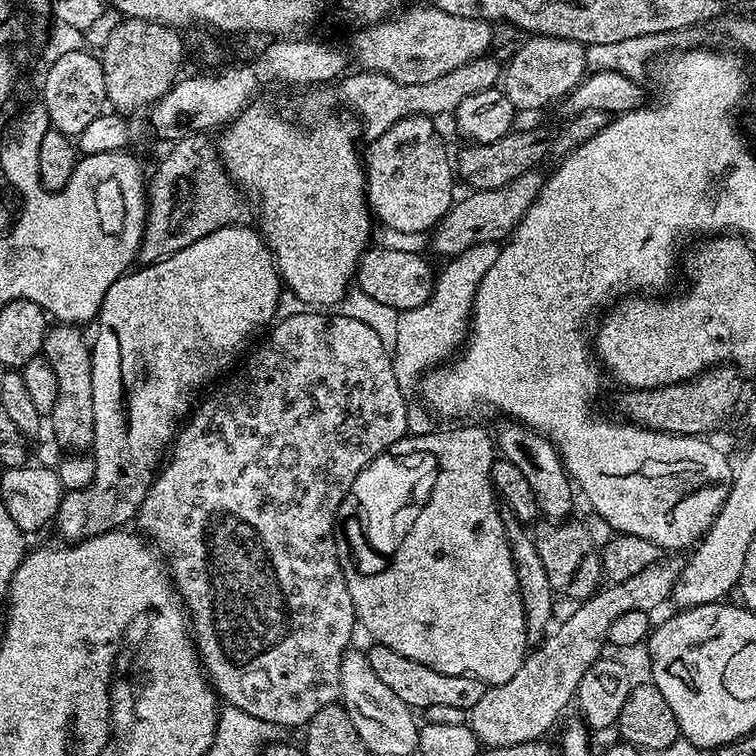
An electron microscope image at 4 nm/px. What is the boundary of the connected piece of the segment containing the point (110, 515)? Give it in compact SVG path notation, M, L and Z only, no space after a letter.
M229 226L214 230L214 234L206 234L206 238L198 238L198 242L194 242L194 246L186 246L186 250L178 250L172 256L165 256L157 260L155 264L140 266L125 275L119 276L110 286L110 290L106 290L106 298L102 302L99 317L94 324L94 327L96 327L96 341L93 339L90 344L92 349L91 382L93 383L94 401L94 442L91 449L95 458L95 478L93 484L88 488L84 488L82 491L70 491L61 497L59 510L56 512L54 521L54 529L56 528L59 536L64 539L61 541L68 544L80 543L90 537L121 529L128 525L126 523L131 519L132 521L135 519L149 486L155 480L156 471L163 454L173 443L182 421L189 415L190 409L197 399L196 392L201 391L200 393L203 393L213 381L223 377L225 375L223 372L235 362L236 355L240 351L243 353L249 347L248 339L260 327L263 329L273 323L274 313L277 311L279 302L282 299L282 281L279 272L276 270L276 262L272 259L272 251L264 245L264 237L260 235L259 231L252 229L251 232L248 228L240 227Z

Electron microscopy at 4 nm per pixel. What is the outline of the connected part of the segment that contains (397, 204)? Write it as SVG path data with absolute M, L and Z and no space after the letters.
M407 116L390 126L378 139L367 145L366 152L366 191L368 206L377 221L383 227L392 228L395 232L427 233L435 229L440 219L445 216L454 203L452 196L452 176L454 168L444 157L440 149L440 140L436 137L436 128L431 119L426 116Z

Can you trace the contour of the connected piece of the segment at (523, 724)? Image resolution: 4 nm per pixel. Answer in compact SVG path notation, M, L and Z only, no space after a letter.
M661 559L660 563L634 574L626 582L609 583L584 600L560 624L556 633L525 655L522 666L510 682L485 687L478 706L470 709L470 727L485 749L514 746L547 737L552 723L577 695L583 676L601 659L600 651L608 644L610 622L630 610L649 613L651 608L669 599L679 578L681 561Z

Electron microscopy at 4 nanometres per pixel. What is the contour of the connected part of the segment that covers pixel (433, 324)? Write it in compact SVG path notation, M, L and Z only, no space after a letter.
M453 257L445 264L448 265L441 272L439 270L435 277L435 288L427 302L416 309L400 313L398 318L396 346L391 353L392 369L399 388L406 394L411 393L415 382L416 385L418 382L418 376L416 380L416 348L424 351L420 368L421 373L427 374L437 366L443 365L465 343L470 331L470 317L472 304L476 301L476 291L482 278L486 278L486 270L489 266L480 260L464 263L459 257Z

